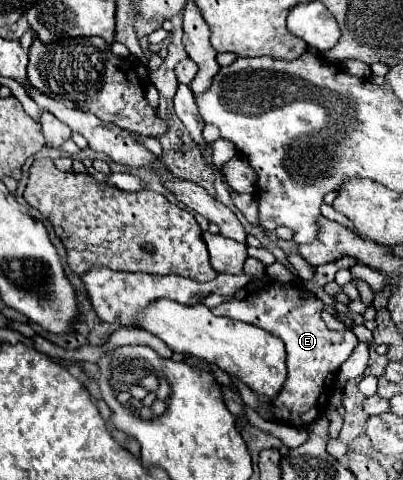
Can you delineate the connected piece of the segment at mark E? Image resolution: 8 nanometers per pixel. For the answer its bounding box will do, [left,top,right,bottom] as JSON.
[211,282,359,426]

